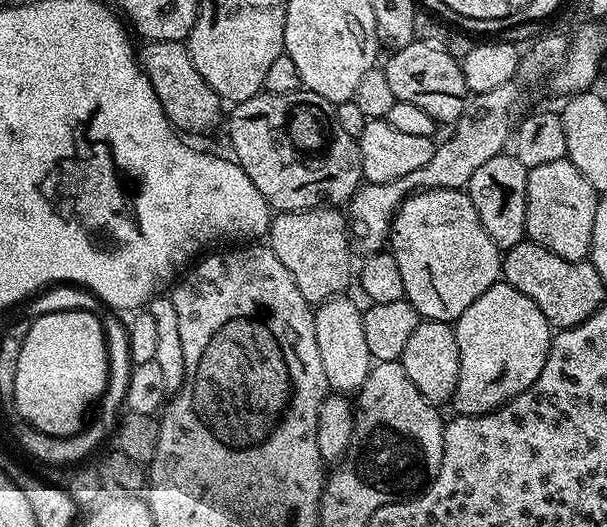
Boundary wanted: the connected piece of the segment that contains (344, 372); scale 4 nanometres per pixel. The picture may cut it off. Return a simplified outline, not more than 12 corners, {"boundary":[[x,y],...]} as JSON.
{"boundary":[[342,294],[316,305],[326,385],[353,394],[371,367],[362,309]]}

